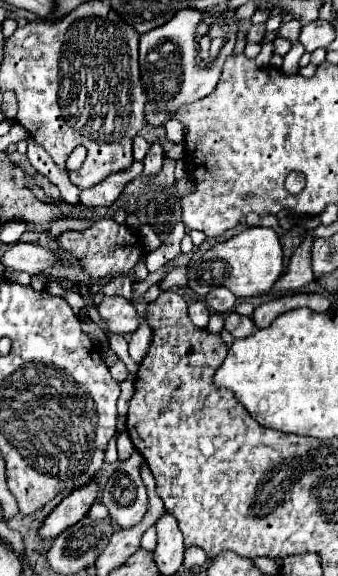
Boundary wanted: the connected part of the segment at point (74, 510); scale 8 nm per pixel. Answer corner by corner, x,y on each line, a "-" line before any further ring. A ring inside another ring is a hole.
90,482
78,490
72,490
64,500
44,518
38,528
38,536
42,538
56,538
60,532
82,520
98,496
98,484

